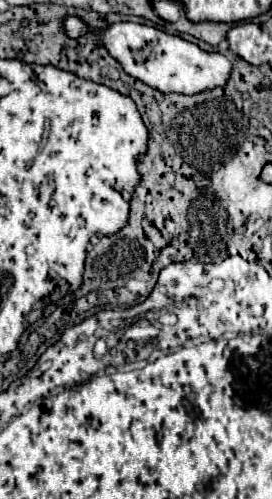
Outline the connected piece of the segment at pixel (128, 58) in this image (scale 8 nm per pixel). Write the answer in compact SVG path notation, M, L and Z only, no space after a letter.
M115 22L99 30L99 46L103 46L123 70L141 80L143 84L161 90L163 94L197 94L207 88L225 84L231 72L231 62L221 54L207 54L197 44L187 42L179 36L169 36L153 26L135 22Z

